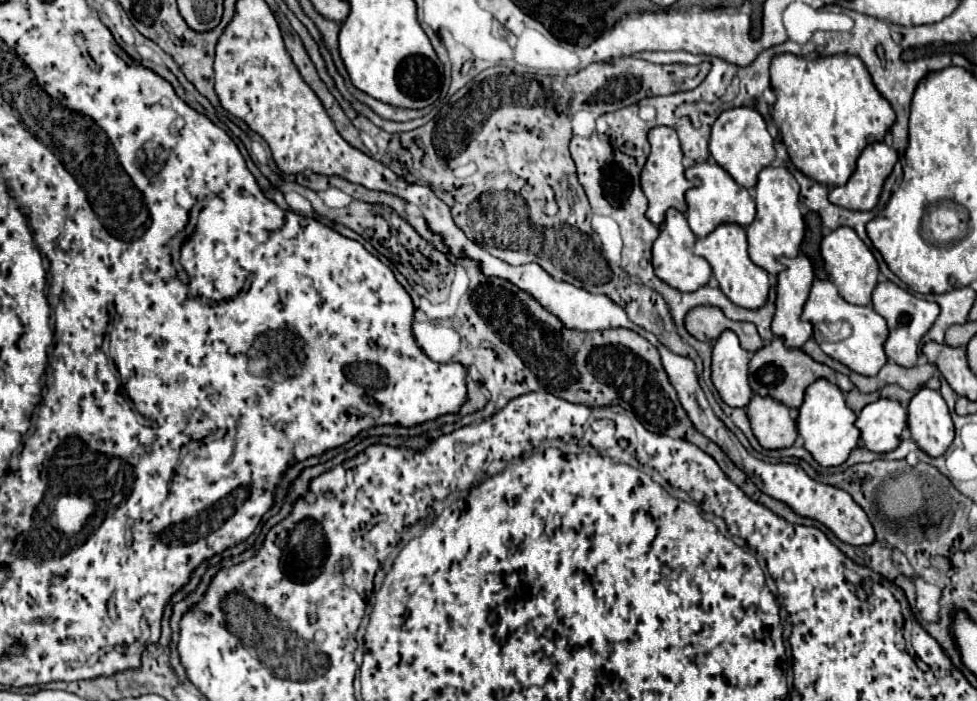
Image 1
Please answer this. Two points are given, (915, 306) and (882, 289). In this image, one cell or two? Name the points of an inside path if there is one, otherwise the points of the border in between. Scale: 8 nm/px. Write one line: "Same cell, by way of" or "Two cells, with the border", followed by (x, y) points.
Same cell, by way of (894, 301)

